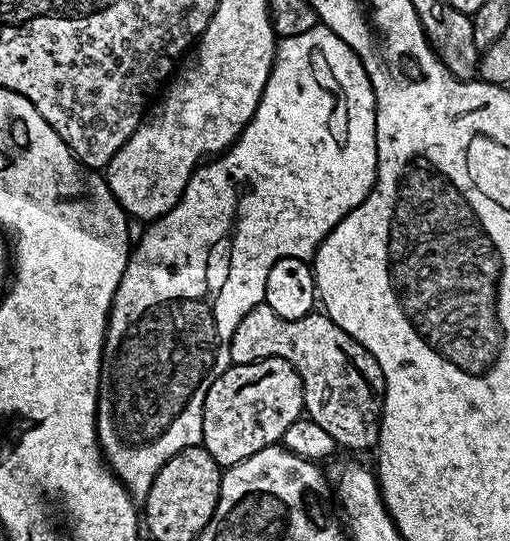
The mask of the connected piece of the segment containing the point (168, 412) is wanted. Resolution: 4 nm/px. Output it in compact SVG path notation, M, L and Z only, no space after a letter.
M316 23L309 31L305 31L305 35L282 38L275 46L275 62L253 119L227 152L218 154L196 169L179 202L166 215L144 228L143 237L128 256L123 278L111 304L111 318L107 321L107 334L103 340L103 369L99 373L99 447L111 472L119 478L132 498L146 498L149 487L153 487L157 471L161 471L161 467L165 467L165 463L169 463L177 451L202 442L205 395L209 395L209 387L213 387L213 383L217 383L220 375L232 364L229 343L233 339L233 331L237 331L237 323L241 323L241 319L245 319L253 307L264 304L265 283L273 263L282 257L296 257L302 261L314 258L319 244L331 234L333 227L337 227L337 223L341 223L349 211L356 209L367 198L375 186L376 171L375 96L359 56L322 23Z

